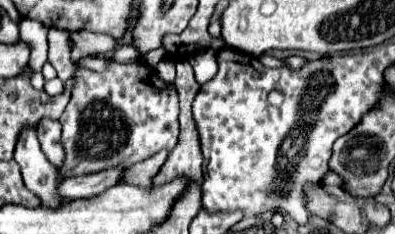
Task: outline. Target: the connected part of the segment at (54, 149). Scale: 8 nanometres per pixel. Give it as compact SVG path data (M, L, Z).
M42 119L42 127L38 127L38 139L48 161L54 167L62 167L66 155L60 141L60 123L54 119Z

